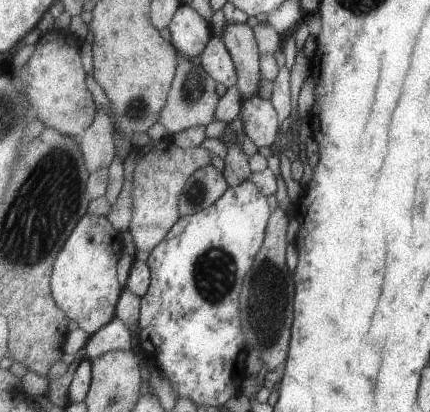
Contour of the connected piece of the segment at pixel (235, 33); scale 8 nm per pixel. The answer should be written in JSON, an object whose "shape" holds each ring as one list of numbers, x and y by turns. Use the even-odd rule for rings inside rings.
{"shape":[[246,22,226,24,222,38,233,56,238,71,237,86,242,93,242,103,245,103,257,92,262,79,261,53,254,28]]}

